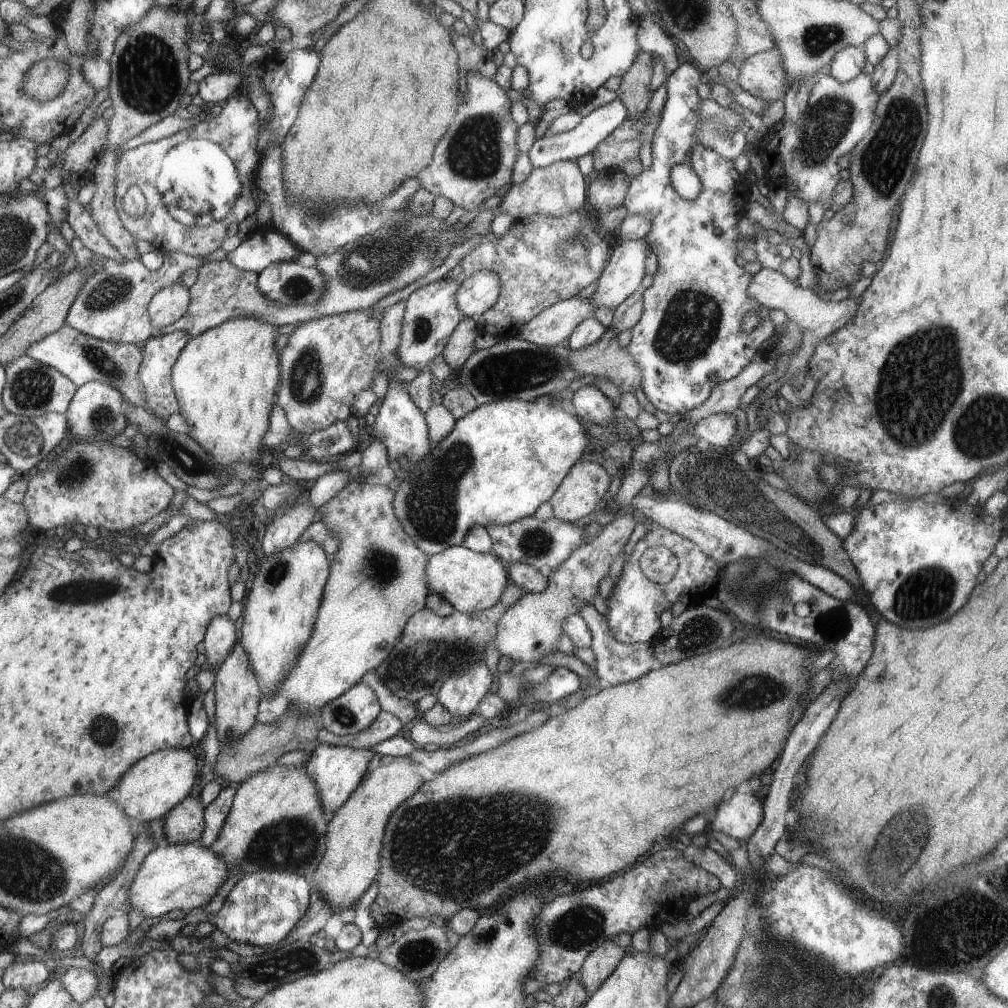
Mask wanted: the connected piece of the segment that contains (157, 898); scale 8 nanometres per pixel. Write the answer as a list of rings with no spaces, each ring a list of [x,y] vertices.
[[[199,840],[179,845],[166,845],[152,849],[140,865],[130,887],[131,909],[142,910],[145,918],[158,918],[170,910],[183,910],[188,913],[196,907],[205,907],[218,892],[231,874],[229,864],[211,847],[204,846]]]

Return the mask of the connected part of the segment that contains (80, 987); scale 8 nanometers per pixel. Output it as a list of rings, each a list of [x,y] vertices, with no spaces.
[[[79,967],[65,968],[59,980],[78,1004],[84,1004],[88,998],[97,994],[99,987],[97,974]]]

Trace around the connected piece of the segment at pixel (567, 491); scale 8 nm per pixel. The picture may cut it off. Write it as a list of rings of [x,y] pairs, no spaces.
[[[591,461],[579,462],[574,466],[563,484],[559,486],[559,490],[551,497],[548,504],[553,506],[555,516],[560,521],[572,522],[578,520],[582,516],[588,516],[592,510],[596,510],[596,506],[602,502],[604,494],[608,492],[608,484],[613,476],[610,472],[604,470],[600,463]]]

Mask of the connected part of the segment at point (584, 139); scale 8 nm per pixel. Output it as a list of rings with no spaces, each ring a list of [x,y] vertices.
[[[616,98],[613,102],[596,108],[593,112],[590,112],[588,116],[580,120],[580,124],[568,132],[562,132],[562,134],[556,134],[552,136],[544,136],[532,145],[532,148],[528,151],[528,155],[531,164],[535,168],[546,168],[550,164],[556,162],[574,160],[577,161],[582,156],[593,152],[596,146],[600,145],[612,132],[616,131],[616,128],[628,118],[627,108],[624,107],[624,103],[620,99]]]

